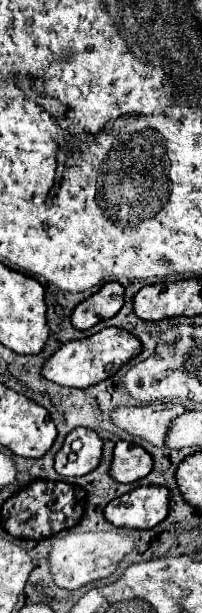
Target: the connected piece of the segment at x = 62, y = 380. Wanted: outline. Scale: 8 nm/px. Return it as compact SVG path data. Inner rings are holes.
M104 328L94 336L62 344L60 350L56 350L48 358L48 362L42 368L44 370L42 374L60 386L88 388L88 386L94 386L94 384L114 376L128 360L132 360L140 352L142 352L142 344L140 344L140 340L136 340L136 336L128 334L122 328Z

